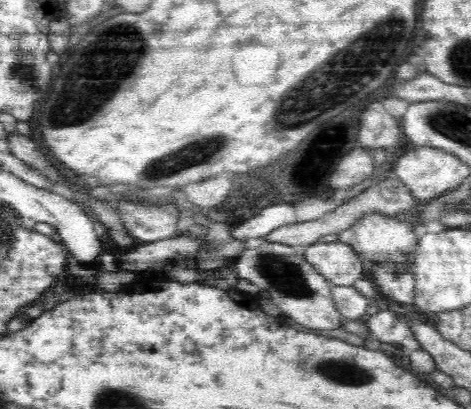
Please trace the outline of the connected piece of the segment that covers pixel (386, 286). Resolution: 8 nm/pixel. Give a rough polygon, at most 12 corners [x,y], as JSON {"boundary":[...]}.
{"boundary":[[371,266],[371,280],[385,298],[414,304],[412,270]]}

